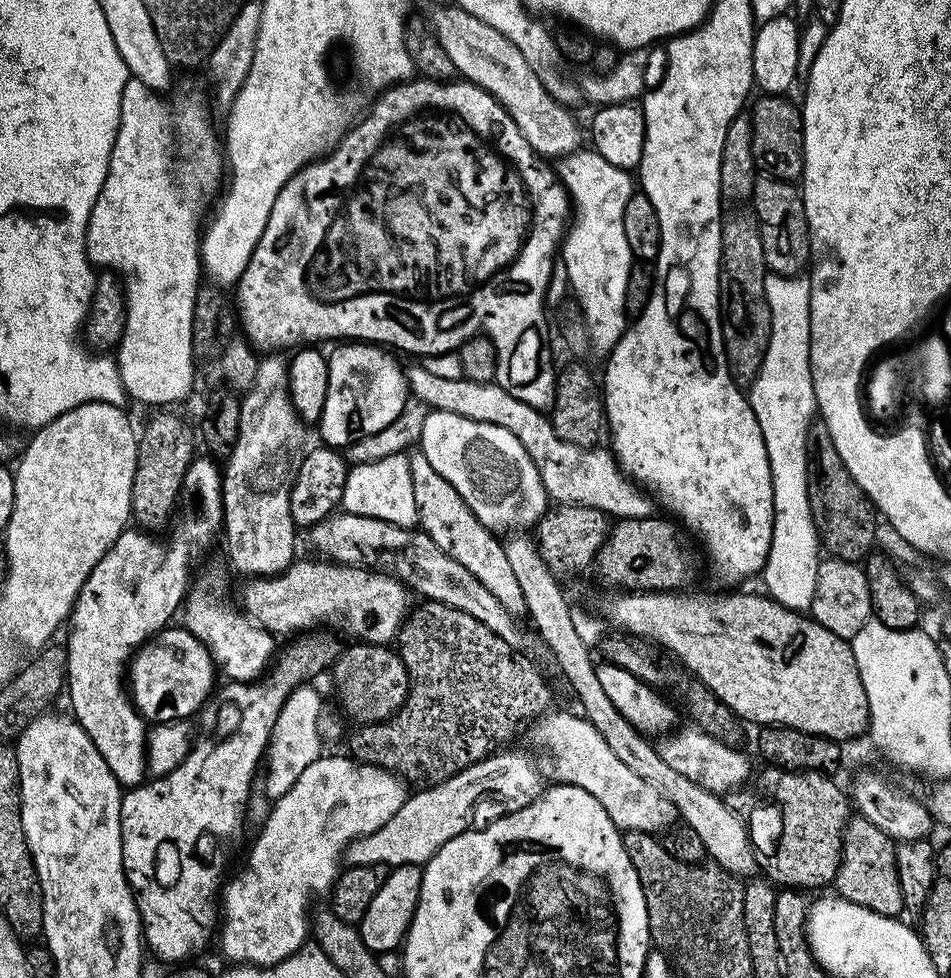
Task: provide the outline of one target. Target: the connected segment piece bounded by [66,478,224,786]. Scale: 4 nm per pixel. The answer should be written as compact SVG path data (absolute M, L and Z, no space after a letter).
M189 478L185 480L182 489L182 503L178 508L181 524L177 526L176 533L172 536L172 544L160 545L156 541L155 535L149 534L144 530L126 530L116 540L114 546L110 546L110 550L98 562L98 566L94 566L94 570L86 578L86 582L82 586L82 590L78 594L76 604L72 608L70 617L70 625L72 629L68 632L68 642L66 642L66 649L68 651L68 668L66 681L66 697L72 703L70 709L71 715L74 717L76 723L82 726L82 730L86 730L86 734L90 738L90 742L94 742L94 746L98 746L98 754L102 754L102 758L106 758L106 766L110 766L110 770L114 774L114 778L121 786L139 786L145 783L146 780L146 749L148 747L148 731L146 721L143 716L136 710L135 704L132 703L129 693L126 691L126 669L129 667L130 661L136 654L136 649L142 644L147 644L149 640L155 637L157 632L163 628L169 627L172 615L181 611L182 605L188 595L190 581L193 579L194 571L192 572L192 563L195 562L196 556L192 552L188 552L188 548L204 548L208 544L208 539L212 535L221 531L224 523L224 493L222 491L222 484L219 479L216 480L195 480Z

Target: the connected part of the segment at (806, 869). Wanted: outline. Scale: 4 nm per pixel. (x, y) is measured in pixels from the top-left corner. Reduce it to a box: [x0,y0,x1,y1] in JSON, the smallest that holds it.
[746,771,850,890]

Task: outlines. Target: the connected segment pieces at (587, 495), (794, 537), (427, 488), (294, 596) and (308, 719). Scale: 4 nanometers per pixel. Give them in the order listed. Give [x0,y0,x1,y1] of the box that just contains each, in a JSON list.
[[406,362,653,520],[747,275,822,611],[407,451,527,618],[243,558,410,645],[264,686,322,802]]

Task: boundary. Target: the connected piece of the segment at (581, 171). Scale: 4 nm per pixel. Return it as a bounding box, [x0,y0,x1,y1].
[558,150,634,354]

